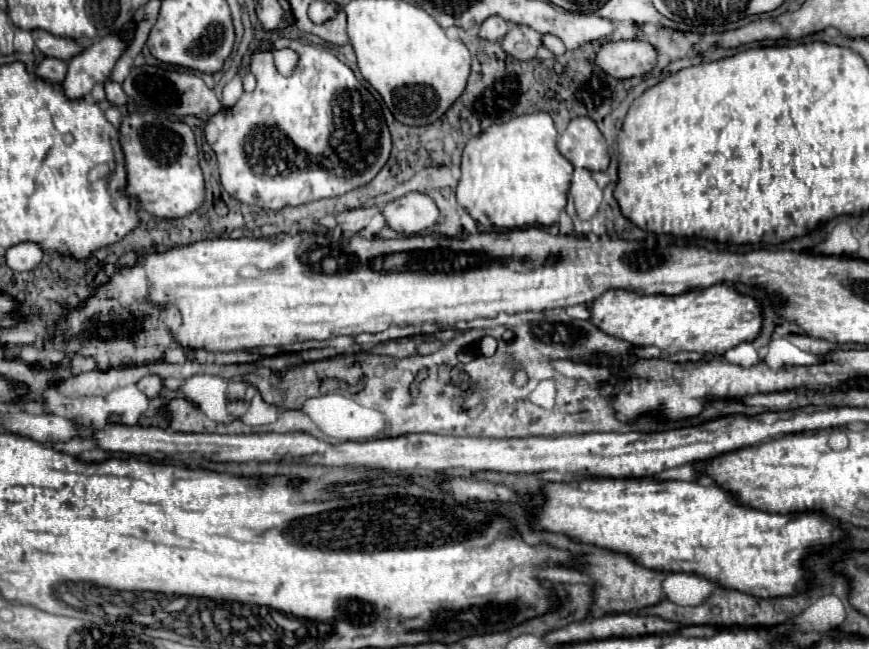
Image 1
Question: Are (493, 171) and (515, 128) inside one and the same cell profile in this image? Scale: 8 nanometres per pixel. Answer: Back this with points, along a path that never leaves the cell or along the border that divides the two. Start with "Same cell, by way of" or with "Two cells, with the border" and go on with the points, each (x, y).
Same cell, by way of (495, 163)

